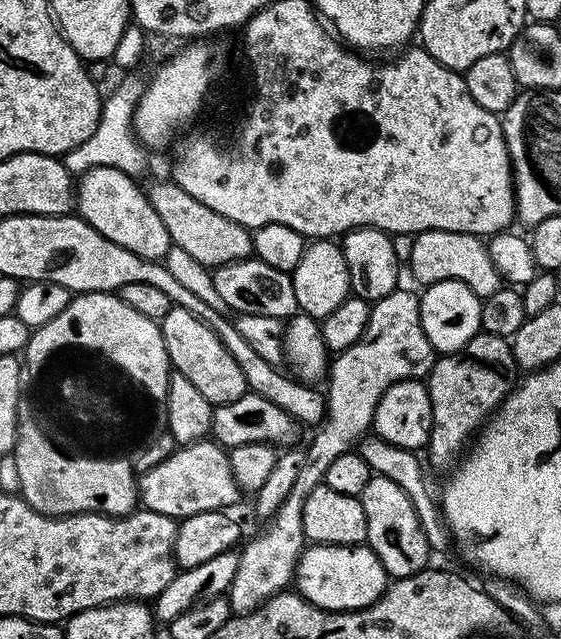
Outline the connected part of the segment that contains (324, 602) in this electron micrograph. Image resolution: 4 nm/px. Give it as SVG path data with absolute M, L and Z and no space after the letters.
M308 543L295 563L294 587L298 595L313 606L330 612L348 612L369 606L381 598L389 577L381 558L366 543L315 544Z

